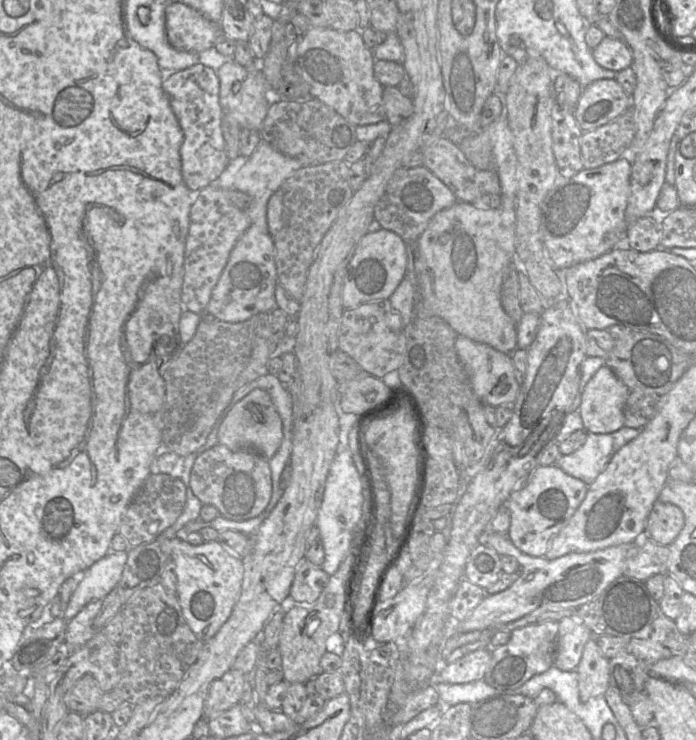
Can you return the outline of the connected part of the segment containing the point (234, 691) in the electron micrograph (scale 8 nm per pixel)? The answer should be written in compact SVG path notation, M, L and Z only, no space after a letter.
M232 668L214 680L204 703L204 718L214 718L238 705L244 692L246 675Z

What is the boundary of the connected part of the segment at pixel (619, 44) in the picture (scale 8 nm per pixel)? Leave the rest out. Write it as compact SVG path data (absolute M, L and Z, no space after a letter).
M605 36L601 43L592 49L595 61L603 68L619 72L633 63L633 53L623 39Z

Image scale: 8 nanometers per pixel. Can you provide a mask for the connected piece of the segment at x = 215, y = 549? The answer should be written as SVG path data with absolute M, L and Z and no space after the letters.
M178 537L170 539L170 558L172 558L176 564L178 581L176 595L182 608L184 618L190 629L200 640L208 641L227 621L239 600L244 576L242 558L234 556L216 540L205 541L195 546Z

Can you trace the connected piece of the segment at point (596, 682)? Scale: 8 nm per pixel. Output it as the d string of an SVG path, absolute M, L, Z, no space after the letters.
M592 636L585 644L582 658L577 668L578 690L583 702L604 695L609 687L609 659L604 657Z

